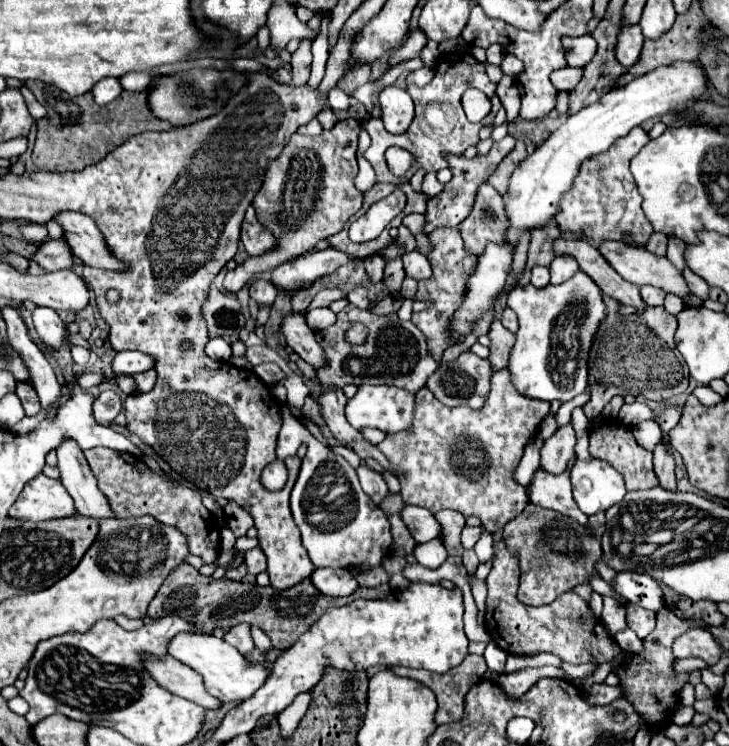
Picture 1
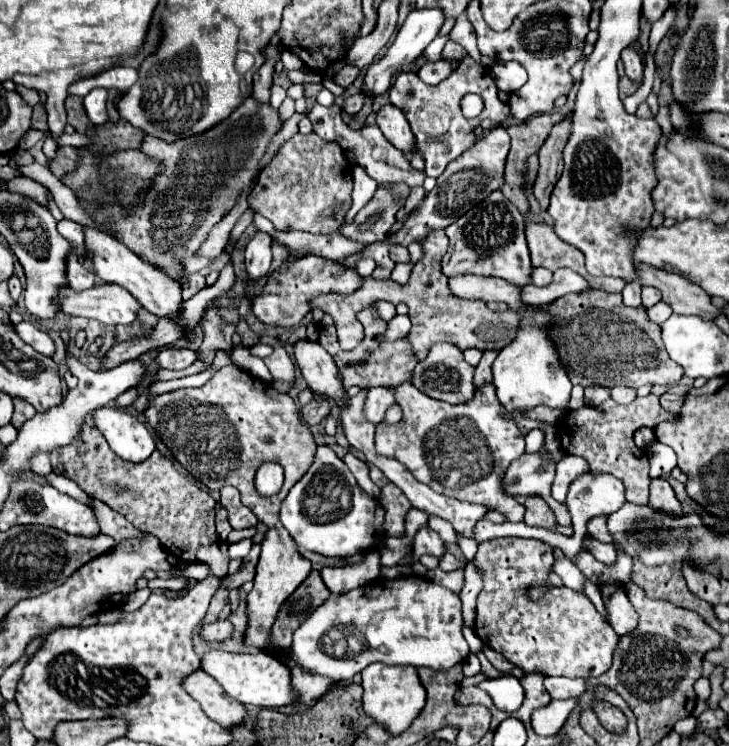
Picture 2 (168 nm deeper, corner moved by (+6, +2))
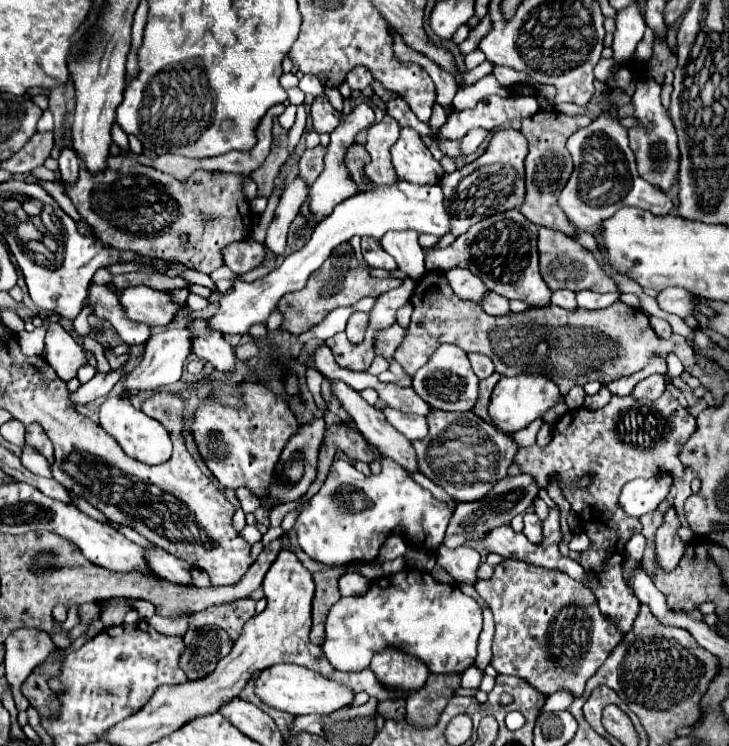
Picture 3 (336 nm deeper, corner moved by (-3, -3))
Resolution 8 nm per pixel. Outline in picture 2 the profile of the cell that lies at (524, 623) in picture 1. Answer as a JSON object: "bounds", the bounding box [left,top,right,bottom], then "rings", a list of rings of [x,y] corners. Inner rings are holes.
{"bounds":[475,537,619,679],"rings":[[[499,537],[479,545],[475,563],[485,577],[485,587],[477,597],[475,633],[487,647],[503,653],[505,659],[527,673],[589,679],[603,675],[611,667],[619,635],[583,593],[549,583],[551,545],[539,539]],[[535,583],[549,585],[541,601],[531,601],[525,595],[525,589]]]}

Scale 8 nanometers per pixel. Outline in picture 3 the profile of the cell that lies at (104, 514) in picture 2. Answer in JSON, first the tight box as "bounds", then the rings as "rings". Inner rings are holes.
{"bounds":[146,546,192,586],"rings":[[[158,546],[154,550],[146,550],[146,558],[150,560],[150,568],[164,580],[180,586],[192,586],[192,566],[186,564],[186,560],[178,560],[176,556],[162,552]]]}

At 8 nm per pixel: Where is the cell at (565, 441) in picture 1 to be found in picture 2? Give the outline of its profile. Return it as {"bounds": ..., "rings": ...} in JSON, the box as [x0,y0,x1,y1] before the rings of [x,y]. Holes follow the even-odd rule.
{"bounds":[505,451,555,503],"rings":[[[541,451],[523,453],[509,465],[509,471],[505,473],[505,491],[509,491],[509,495],[539,495],[549,503],[553,499],[551,497],[553,479],[555,479],[555,461],[551,459],[549,453]]]}

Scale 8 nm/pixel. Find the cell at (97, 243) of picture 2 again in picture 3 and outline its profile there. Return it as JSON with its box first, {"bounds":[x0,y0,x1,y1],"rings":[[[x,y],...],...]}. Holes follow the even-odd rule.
{"bounds":[188,320,236,372],"rings":[[[194,320],[188,328],[196,334],[194,356],[208,360],[218,372],[234,372],[236,356],[232,346],[222,336],[218,336],[218,332],[210,332],[208,322]]]}

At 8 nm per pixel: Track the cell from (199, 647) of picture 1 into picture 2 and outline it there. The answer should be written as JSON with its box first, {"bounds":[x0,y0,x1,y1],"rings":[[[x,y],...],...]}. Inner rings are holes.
{"bounds":[201,649,295,707],"rings":[[[209,649],[201,657],[201,669],[215,677],[225,693],[237,699],[243,705],[257,705],[257,707],[281,707],[295,701],[291,689],[291,673],[289,669],[275,659],[271,653],[257,653],[257,655],[243,655],[243,653],[229,653],[221,649]]]}

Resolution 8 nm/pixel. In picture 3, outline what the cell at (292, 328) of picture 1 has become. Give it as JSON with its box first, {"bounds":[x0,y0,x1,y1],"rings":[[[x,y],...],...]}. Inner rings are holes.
{"bounds":[332,380,418,472],"rings":[[[332,380],[332,390],[334,390],[334,396],[340,400],[340,404],[344,406],[344,410],[348,412],[348,416],[352,418],[352,422],[356,424],[356,428],[362,432],[362,436],[364,436],[382,456],[392,458],[394,462],[398,462],[398,464],[400,464],[404,470],[408,470],[408,472],[418,472],[418,462],[416,462],[416,452],[414,452],[414,448],[412,448],[412,442],[406,440],[406,436],[402,436],[392,424],[388,424],[386,416],[384,416],[378,408],[370,406],[356,390],[352,390],[350,386],[346,386],[346,384],[340,382],[340,380]]]}

